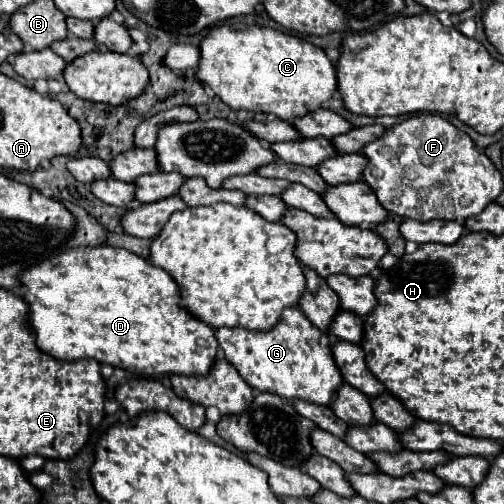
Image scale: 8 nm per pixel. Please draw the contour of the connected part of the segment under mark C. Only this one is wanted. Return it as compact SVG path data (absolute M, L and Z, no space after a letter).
M221 24L207 32L207 36L199 44L199 52L201 52L201 60L195 78L201 84L209 86L229 108L235 110L243 108L251 112L265 112L285 122L291 122L295 116L305 116L307 112L321 108L321 102L329 100L331 94L337 90L335 66L319 46L313 46L297 36L273 28Z

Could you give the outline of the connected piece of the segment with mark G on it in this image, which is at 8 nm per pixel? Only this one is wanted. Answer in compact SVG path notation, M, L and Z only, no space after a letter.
M285 308L271 330L253 332L247 328L217 328L215 338L223 356L237 368L241 378L261 392L275 392L283 400L309 400L327 406L343 384L335 360L331 360L331 340L327 332L315 328L299 308Z

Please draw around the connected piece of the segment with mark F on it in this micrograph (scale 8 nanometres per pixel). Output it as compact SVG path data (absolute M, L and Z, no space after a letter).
M417 114L413 118L387 128L383 136L363 146L361 154L367 158L363 168L363 182L369 184L379 204L389 212L401 218L413 220L455 220L461 222L467 216L475 216L483 212L487 204L491 204L503 190L501 172L491 164L491 160L475 148L471 138L457 130L451 122L441 118L439 114Z

